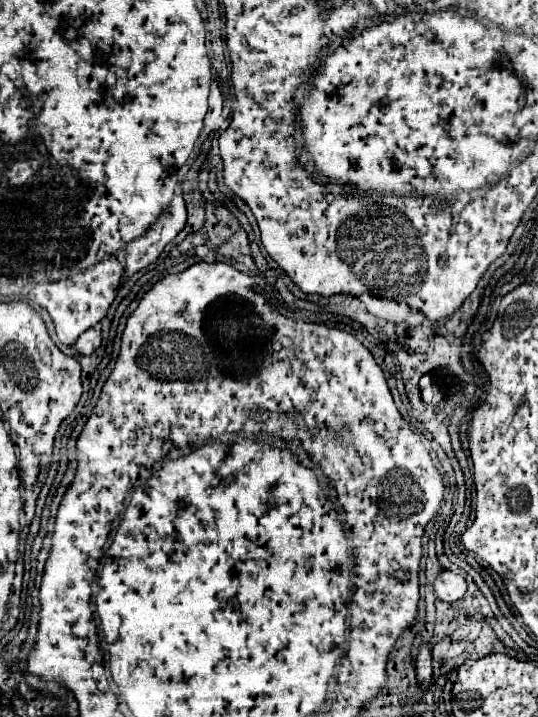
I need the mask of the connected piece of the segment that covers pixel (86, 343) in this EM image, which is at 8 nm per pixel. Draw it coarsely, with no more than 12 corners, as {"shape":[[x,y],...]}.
{"shape":[[100,326],[76,340],[78,354],[90,356],[102,344]]}

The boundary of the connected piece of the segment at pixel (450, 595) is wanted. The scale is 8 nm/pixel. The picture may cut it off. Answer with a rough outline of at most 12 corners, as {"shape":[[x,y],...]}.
{"shape":[[450,570],[434,580],[434,592],[444,602],[466,594],[466,580]]}

